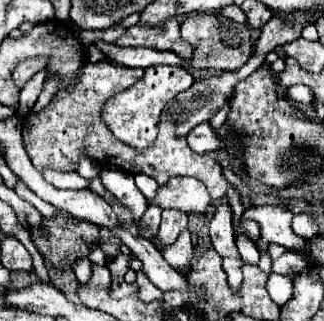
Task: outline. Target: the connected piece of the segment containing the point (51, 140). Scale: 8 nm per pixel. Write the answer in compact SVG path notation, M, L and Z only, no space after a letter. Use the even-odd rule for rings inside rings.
M274 16L262 28L262 34L254 46L254 54L248 58L248 62L240 70L236 70L232 74L224 72L220 76L200 78L188 90L180 92L174 100L168 102L168 106L164 108L162 118L160 118L158 138L154 142L154 146L148 150L132 150L126 144L120 144L120 140L116 140L112 136L112 132L106 130L106 124L102 122L102 114L100 114L110 96L122 92L124 88L128 88L136 80L140 80L142 68L126 68L126 66L112 64L112 62L96 62L96 64L88 62L80 70L80 76L78 76L76 86L72 90L58 92L46 108L42 108L38 114L26 118L24 128L22 128L24 148L26 148L36 170L50 168L50 170L58 170L58 172L72 172L78 168L80 158L86 154L88 158L92 158L94 162L98 162L102 166L118 166L118 168L124 168L124 172L128 172L128 174L136 174L136 172L148 174L148 176L156 178L158 184L166 184L168 178L172 178L172 176L192 176L192 178L204 182L208 188L208 194L214 200L218 200L226 194L226 190L230 186L226 182L226 178L222 176L220 164L206 154L204 156L196 154L186 144L184 136L196 124L210 120L232 98L234 86L240 80L248 78L256 68L260 68L264 64L264 58L268 52L300 38L302 28L306 24L308 22L288 22L288 18Z

